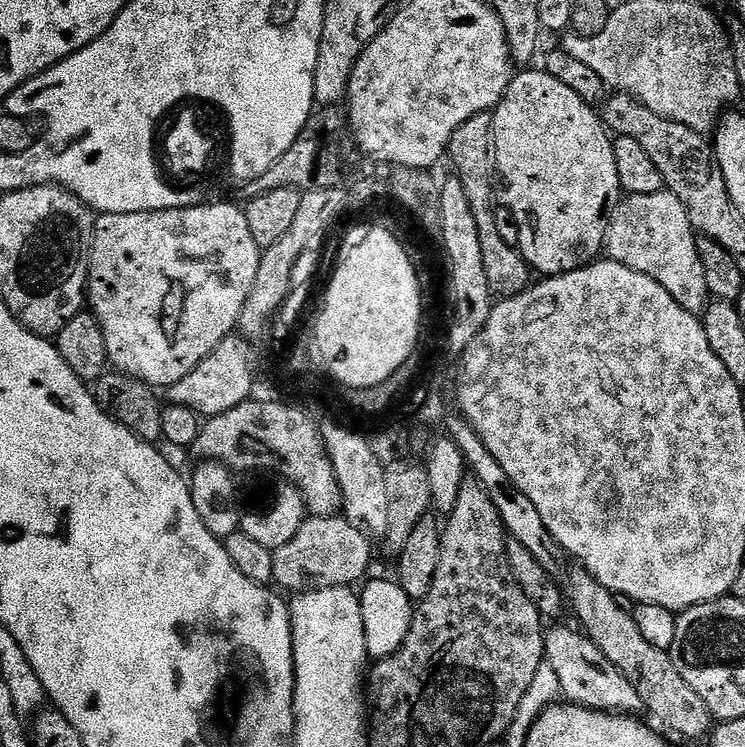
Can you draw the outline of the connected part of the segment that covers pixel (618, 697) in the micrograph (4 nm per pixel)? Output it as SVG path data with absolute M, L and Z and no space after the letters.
M549 627L544 638L544 655L560 679L559 691L563 695L565 692L568 695L565 697L571 703L579 704L582 708L611 710L616 714L632 714L636 707L641 707L636 687L620 669L610 663L606 654L602 654L602 650L598 650L598 646L594 646L592 639L583 631Z

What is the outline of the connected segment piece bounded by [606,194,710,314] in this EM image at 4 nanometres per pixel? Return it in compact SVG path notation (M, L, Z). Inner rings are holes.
M630 194L621 199L611 213L606 252L609 259L654 278L687 312L700 314L707 307L710 293L697 241L685 207L640 208L640 204L632 204Z

